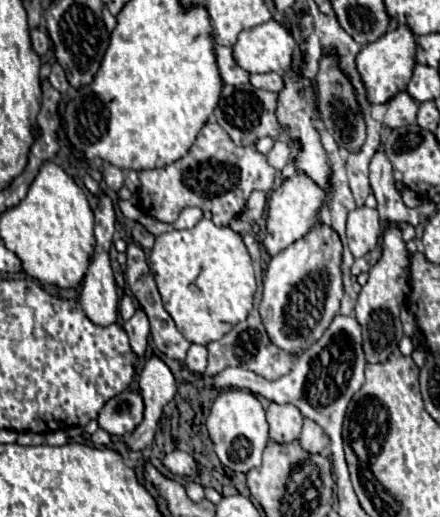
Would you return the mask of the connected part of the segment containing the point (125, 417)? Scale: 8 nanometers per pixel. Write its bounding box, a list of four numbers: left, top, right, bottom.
[98,390,144,436]

